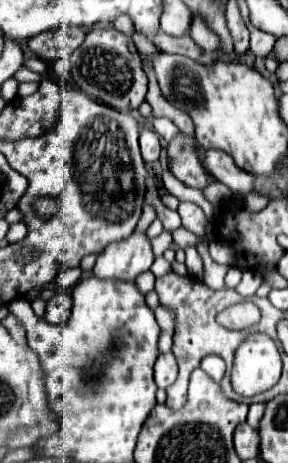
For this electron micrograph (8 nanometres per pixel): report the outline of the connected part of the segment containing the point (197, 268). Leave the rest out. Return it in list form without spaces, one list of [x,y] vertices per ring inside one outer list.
[[[186,248],[186,266],[188,266],[190,276],[202,280],[202,258],[196,252],[196,248]]]

